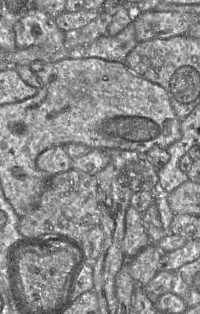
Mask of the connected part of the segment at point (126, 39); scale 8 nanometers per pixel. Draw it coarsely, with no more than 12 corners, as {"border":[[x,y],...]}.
{"border":[[131,23],[115,36],[84,45],[78,55],[124,62],[137,44]]}

